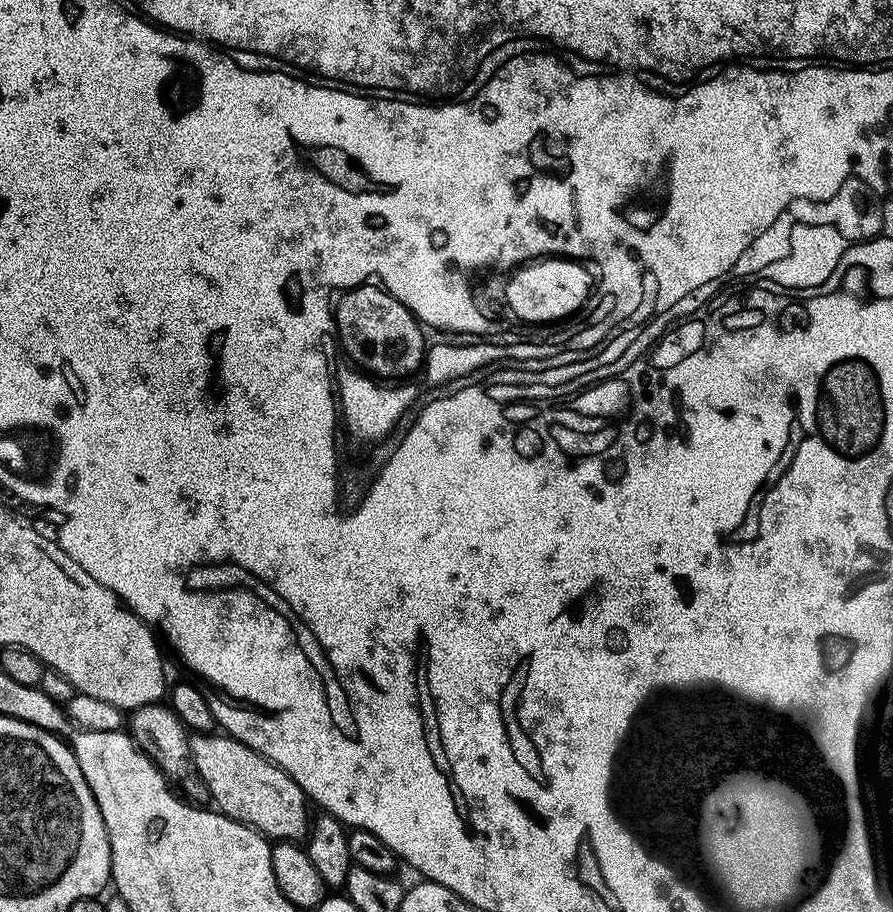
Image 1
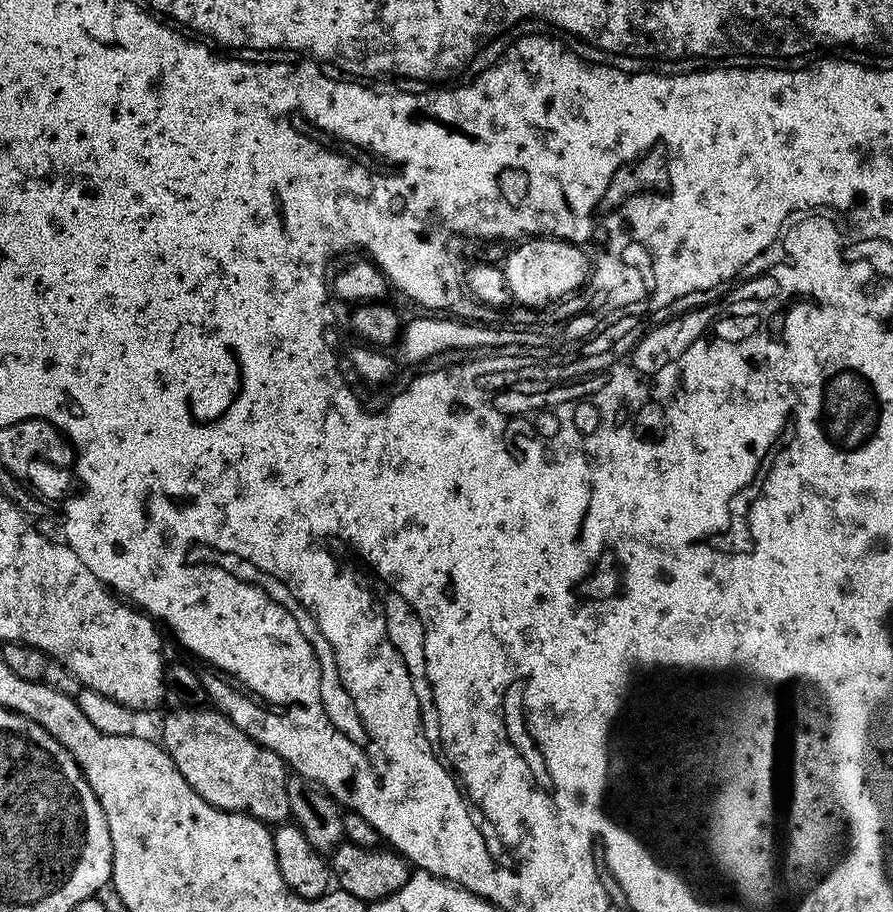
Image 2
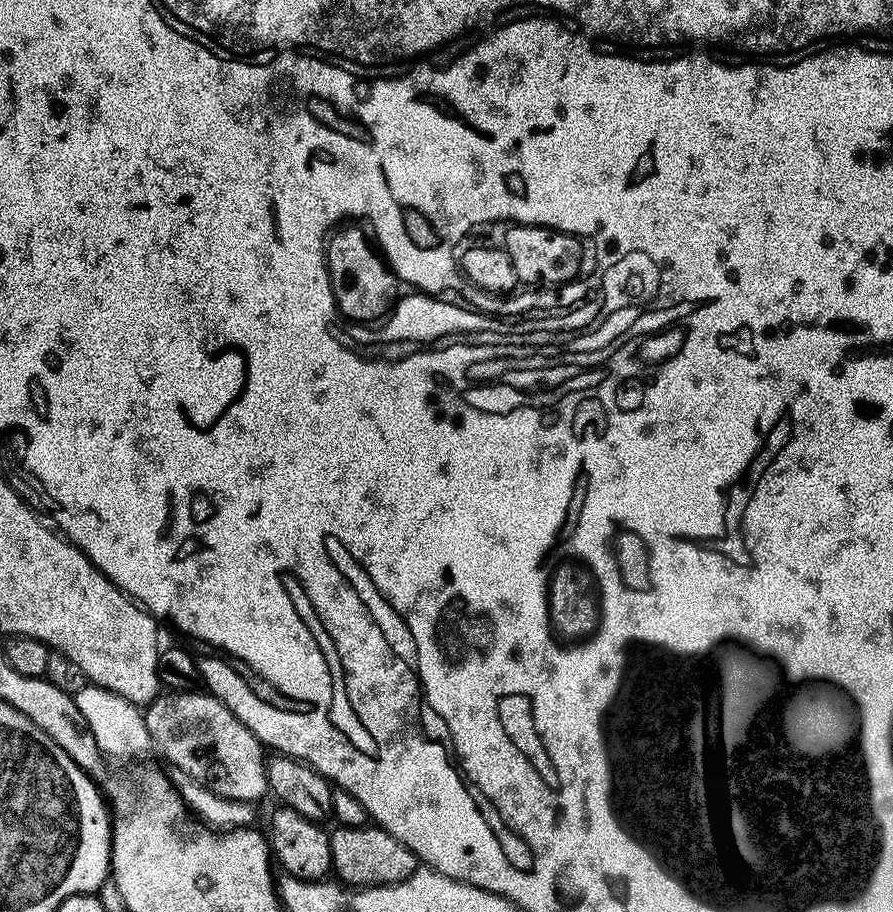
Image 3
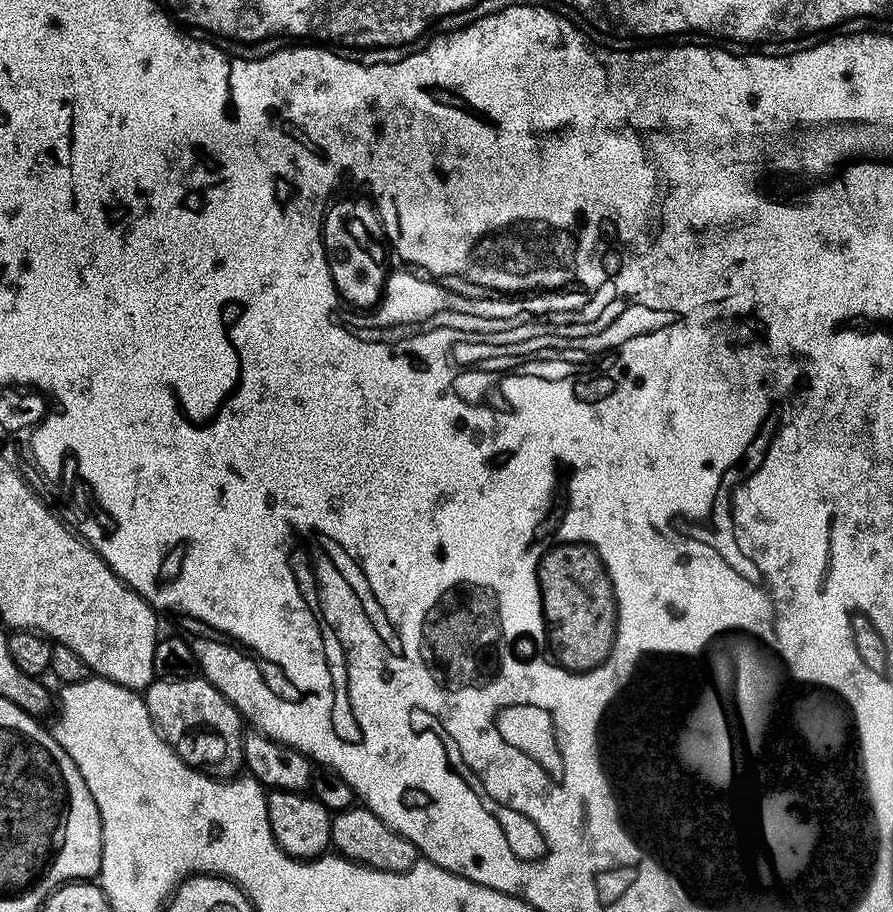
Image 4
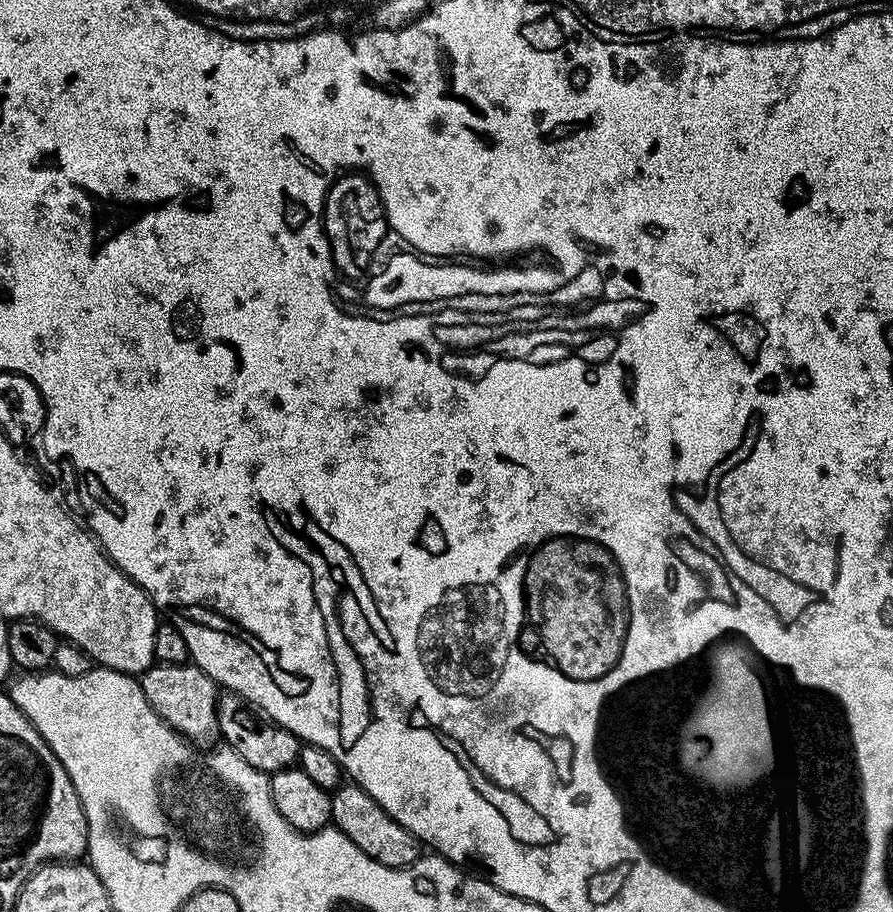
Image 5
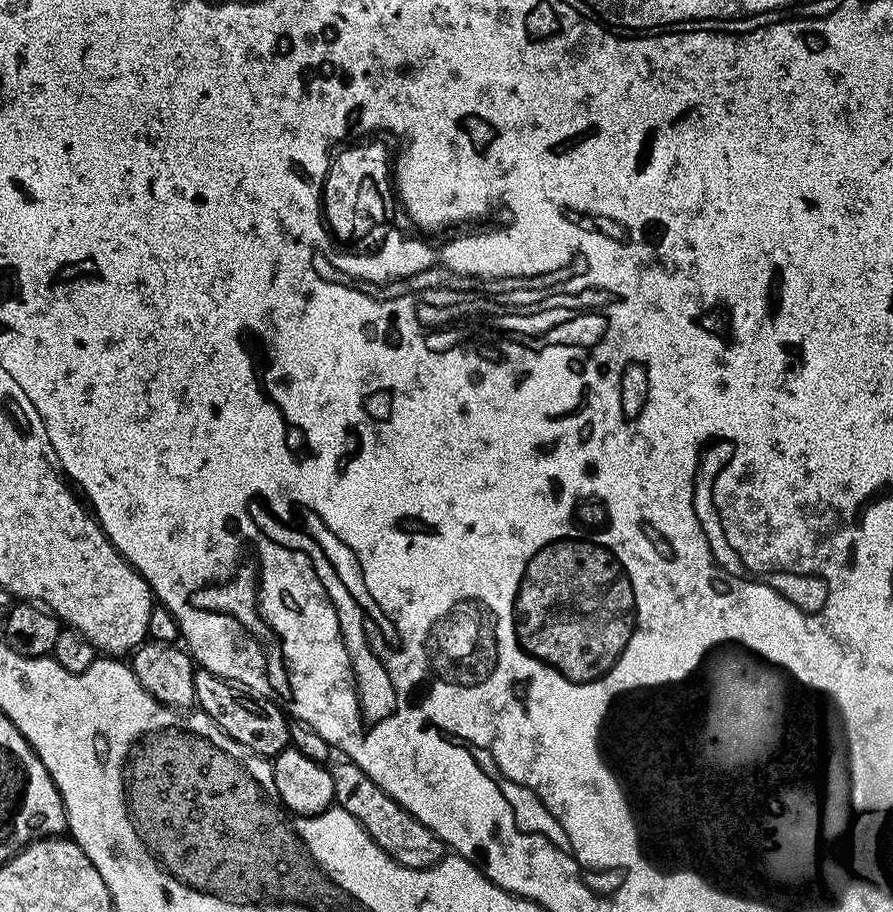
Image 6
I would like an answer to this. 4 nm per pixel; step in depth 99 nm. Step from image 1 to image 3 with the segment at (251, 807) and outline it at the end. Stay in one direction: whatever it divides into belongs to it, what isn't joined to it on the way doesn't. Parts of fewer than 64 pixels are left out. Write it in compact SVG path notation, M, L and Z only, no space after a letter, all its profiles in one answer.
M164 690L161 691L159 696L154 697L153 700L146 705L143 709L143 714L144 721L146 722L146 730L152 739L152 748L155 749L155 751L160 751L161 758L164 759L166 763L173 764L173 766L181 772L181 777L194 780L196 783L204 785L204 787L210 789L215 796L221 796L227 800L237 800L243 804L255 805L257 803L256 800L260 800L263 796L267 797L269 795L268 779L266 778L266 749L264 745L261 744L260 739L258 739L255 734L220 701L220 699L213 696L211 692L207 690L198 692L174 692Z

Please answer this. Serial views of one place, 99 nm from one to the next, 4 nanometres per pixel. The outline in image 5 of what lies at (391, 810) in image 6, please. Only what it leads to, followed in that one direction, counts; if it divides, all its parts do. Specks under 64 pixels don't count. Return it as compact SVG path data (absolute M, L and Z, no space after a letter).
M344 782L331 793L331 798L331 823L346 834L362 854L374 858L374 862L382 862L382 866L387 868L409 868L420 859L422 845L416 836L410 834L406 826L398 826L398 822L394 822L394 818L390 818L390 814L386 814L386 810L382 810L382 806L378 806L378 802L374 802L374 798L370 798L360 785Z

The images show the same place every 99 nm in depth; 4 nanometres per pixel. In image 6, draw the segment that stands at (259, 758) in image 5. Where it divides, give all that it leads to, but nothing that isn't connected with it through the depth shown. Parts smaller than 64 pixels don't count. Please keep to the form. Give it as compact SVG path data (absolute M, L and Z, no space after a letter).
M201 667L196 668L194 688L199 711L214 718L216 725L230 738L234 738L234 742L254 750L254 754L269 758L282 754L290 747L289 717L275 703L265 702L252 694L240 697L241 693L229 681Z

